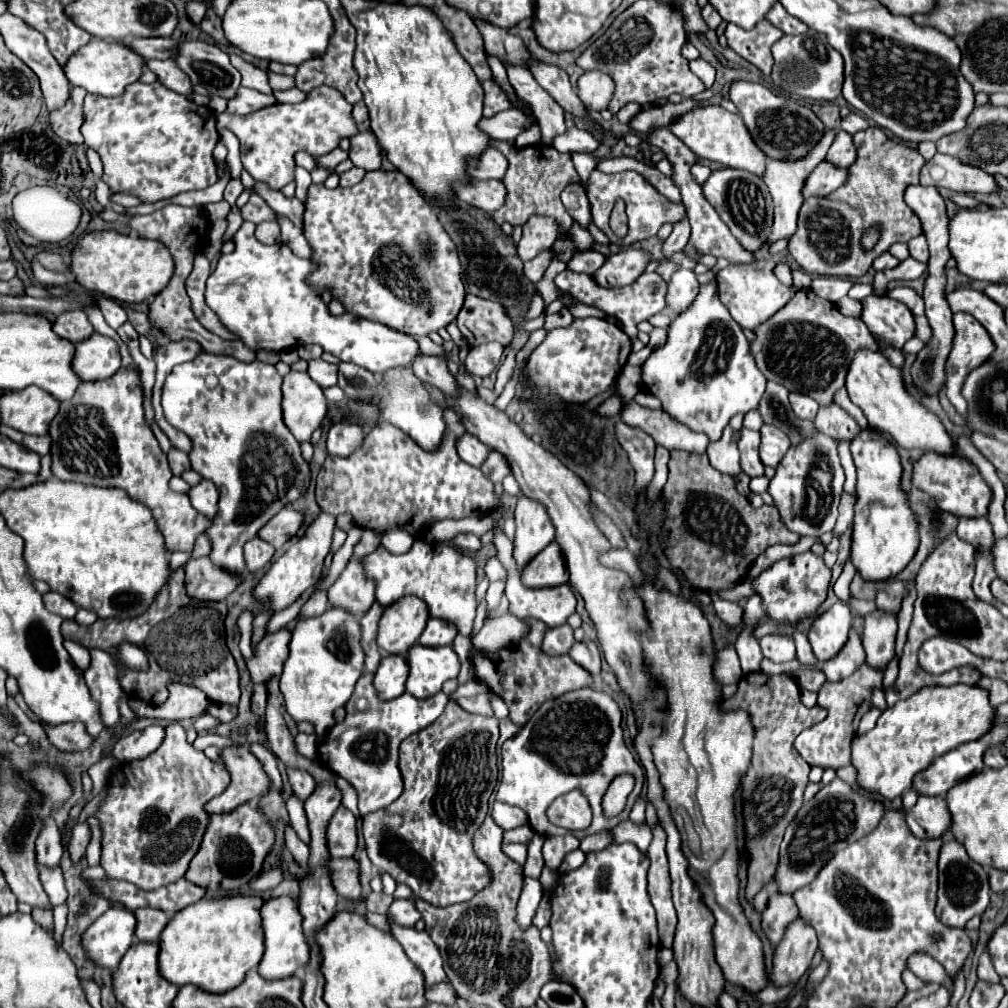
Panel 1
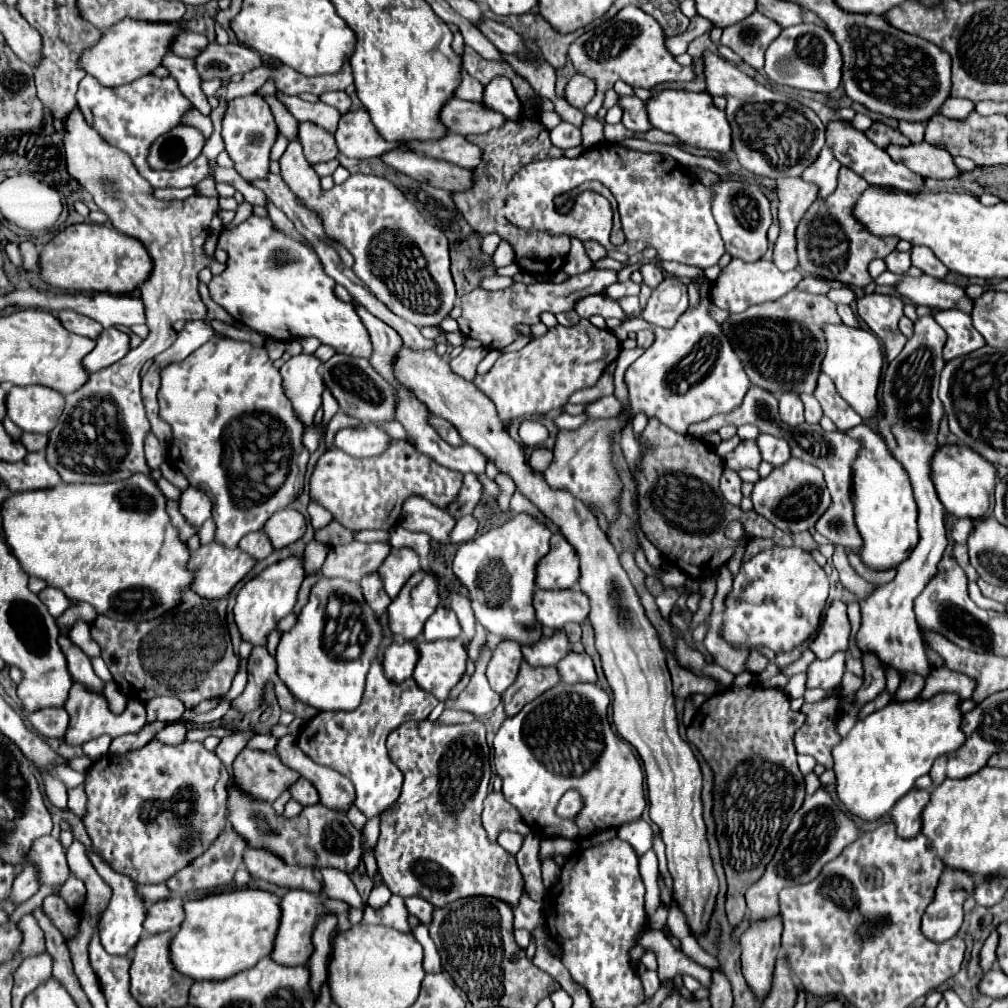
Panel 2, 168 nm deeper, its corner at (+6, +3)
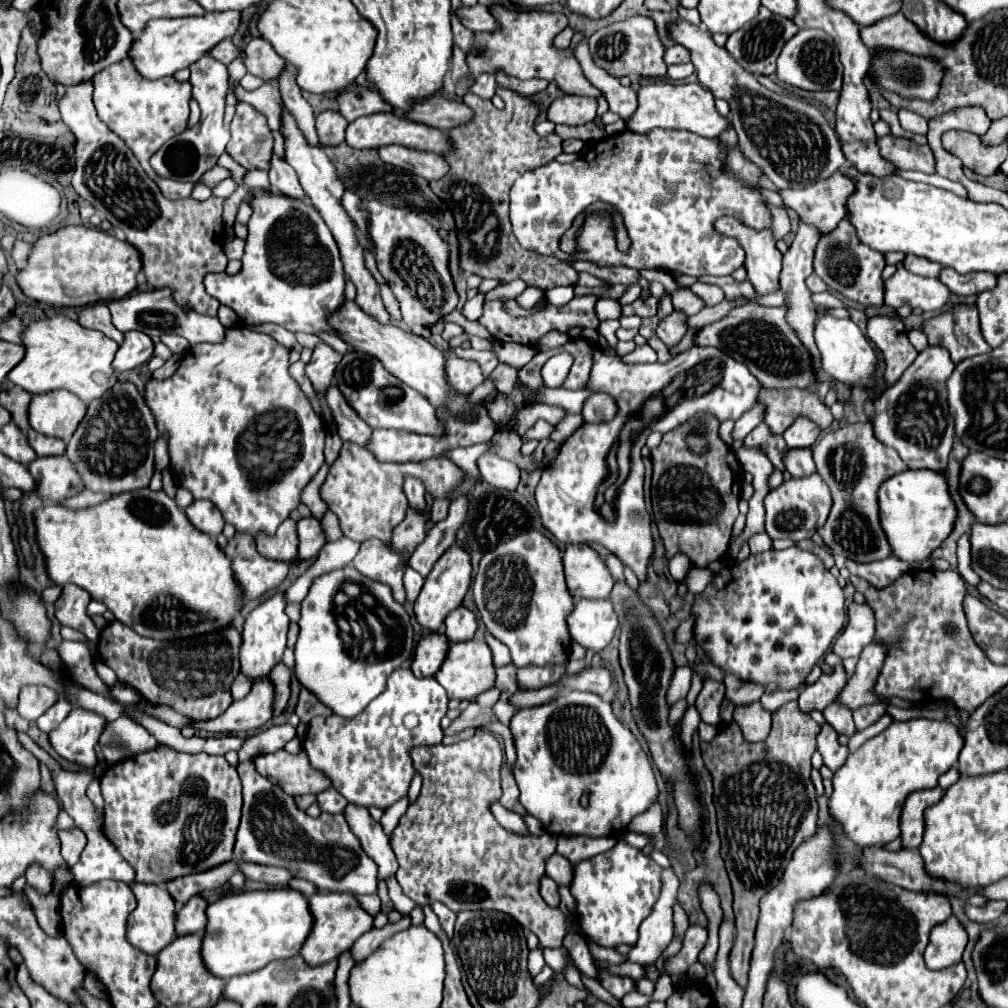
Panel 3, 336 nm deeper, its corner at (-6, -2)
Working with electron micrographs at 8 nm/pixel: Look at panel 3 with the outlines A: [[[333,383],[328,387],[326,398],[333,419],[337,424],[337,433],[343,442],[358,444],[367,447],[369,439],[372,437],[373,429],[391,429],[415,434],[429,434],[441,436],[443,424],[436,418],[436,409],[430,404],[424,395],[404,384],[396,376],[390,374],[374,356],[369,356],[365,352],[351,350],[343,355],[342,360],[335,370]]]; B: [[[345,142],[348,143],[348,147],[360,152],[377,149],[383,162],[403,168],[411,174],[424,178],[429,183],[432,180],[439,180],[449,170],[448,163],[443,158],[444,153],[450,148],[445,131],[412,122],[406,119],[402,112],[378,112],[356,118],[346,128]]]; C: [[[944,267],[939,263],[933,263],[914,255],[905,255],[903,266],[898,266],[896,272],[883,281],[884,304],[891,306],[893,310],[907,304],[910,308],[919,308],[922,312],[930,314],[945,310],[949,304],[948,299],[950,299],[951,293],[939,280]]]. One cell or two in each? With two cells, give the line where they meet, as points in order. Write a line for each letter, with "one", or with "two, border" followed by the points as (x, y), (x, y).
A: two, border (335, 382), (347, 403), (373, 428)
B: two, border (376, 148), (387, 143), (400, 143), (417, 149), (436, 151), (442, 155)
C: two, border (903, 264), (909, 271), (917, 275), (938, 279)

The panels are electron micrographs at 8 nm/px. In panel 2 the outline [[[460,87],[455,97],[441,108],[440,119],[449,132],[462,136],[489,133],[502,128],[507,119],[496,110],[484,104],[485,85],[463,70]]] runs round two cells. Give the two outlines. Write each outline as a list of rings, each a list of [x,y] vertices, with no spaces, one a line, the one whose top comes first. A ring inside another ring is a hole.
[[[463,70],[461,73],[462,80],[460,82],[460,87],[457,87],[455,93],[456,98],[468,102],[482,103],[484,101],[483,93],[485,85],[482,85],[480,81],[471,77],[467,71]]]
[[[452,98],[441,108],[441,122],[449,132],[462,136],[489,133],[502,128],[507,119],[488,105]]]

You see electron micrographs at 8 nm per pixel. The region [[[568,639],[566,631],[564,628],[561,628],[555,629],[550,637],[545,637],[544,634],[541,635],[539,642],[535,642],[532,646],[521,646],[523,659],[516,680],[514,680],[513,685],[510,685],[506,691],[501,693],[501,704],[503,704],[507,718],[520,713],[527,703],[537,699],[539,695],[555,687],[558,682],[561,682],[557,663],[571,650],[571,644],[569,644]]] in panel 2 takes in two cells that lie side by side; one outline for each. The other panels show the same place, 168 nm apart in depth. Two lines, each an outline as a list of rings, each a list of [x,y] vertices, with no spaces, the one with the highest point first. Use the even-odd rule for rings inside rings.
[[[564,628],[555,629],[550,637],[543,634],[532,646],[521,646],[523,659],[532,667],[557,666],[571,650],[568,639]]]
[[[522,659],[514,684],[501,693],[506,717],[520,713],[527,703],[555,687],[558,682],[561,682],[561,675],[557,666],[532,667]]]

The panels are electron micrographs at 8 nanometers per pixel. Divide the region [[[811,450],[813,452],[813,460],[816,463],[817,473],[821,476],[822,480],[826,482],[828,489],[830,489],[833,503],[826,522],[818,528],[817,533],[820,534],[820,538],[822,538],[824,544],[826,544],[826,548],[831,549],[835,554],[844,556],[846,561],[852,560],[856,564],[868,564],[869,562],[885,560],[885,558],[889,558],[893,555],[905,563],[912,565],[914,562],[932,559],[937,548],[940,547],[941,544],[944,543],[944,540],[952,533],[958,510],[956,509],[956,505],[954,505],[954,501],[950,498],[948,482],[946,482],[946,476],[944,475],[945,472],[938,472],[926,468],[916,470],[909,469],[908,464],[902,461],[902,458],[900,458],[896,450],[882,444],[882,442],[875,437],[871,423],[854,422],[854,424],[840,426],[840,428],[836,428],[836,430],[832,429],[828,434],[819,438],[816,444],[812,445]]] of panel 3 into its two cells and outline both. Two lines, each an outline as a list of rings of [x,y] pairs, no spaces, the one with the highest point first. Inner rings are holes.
[[[867,422],[832,429],[819,438],[811,450],[817,473],[826,482],[832,496],[830,514],[817,531],[826,548],[856,564],[878,562],[892,556],[892,548],[880,525],[877,492],[883,482],[909,470],[908,464],[902,461],[896,450],[875,437],[873,426]]]
[[[926,468],[905,470],[883,482],[877,492],[880,525],[893,556],[907,564],[932,559],[953,531],[958,510],[950,498],[944,473]]]

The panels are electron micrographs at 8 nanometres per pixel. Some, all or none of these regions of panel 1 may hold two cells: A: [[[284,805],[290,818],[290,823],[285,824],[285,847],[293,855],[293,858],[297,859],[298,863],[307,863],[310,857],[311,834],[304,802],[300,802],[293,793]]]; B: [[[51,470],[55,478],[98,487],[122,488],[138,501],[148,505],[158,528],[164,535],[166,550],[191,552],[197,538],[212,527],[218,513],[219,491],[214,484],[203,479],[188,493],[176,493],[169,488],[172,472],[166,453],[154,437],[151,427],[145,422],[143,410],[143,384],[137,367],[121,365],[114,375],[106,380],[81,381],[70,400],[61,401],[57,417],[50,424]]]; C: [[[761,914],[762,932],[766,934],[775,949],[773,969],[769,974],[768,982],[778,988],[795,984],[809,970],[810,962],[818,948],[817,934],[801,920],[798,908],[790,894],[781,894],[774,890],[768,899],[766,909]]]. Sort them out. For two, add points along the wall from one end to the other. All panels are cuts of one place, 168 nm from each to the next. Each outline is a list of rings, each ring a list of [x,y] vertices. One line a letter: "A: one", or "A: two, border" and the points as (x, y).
A: two, border (289, 823), (295, 833), (308, 845)
B: two, border (187, 493), (190, 504), (199, 513), (212, 520)
C: two, border (798, 916), (785, 930), (784, 936), (777, 944), (776, 949)

